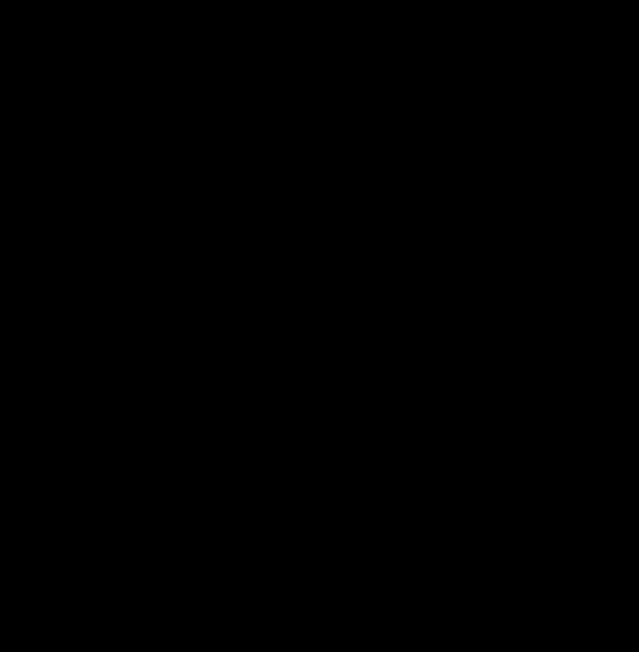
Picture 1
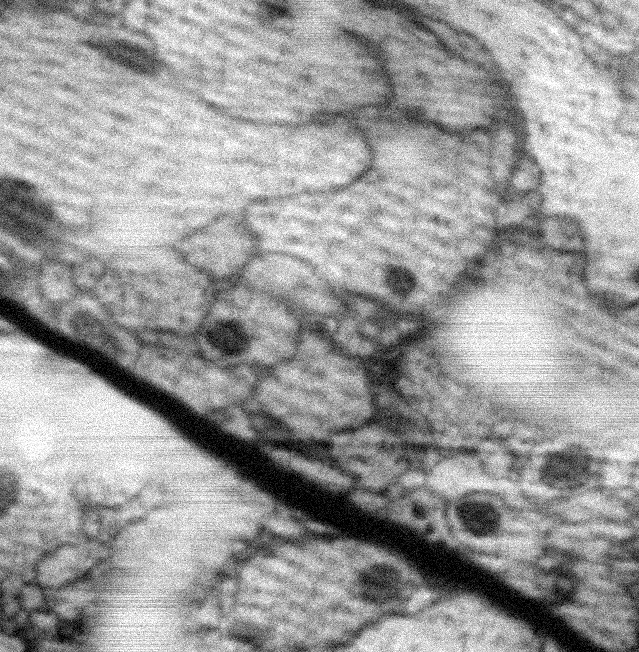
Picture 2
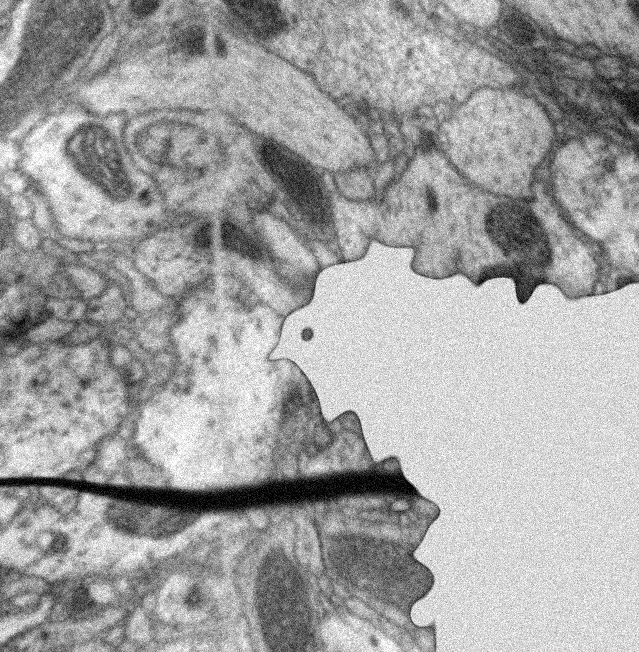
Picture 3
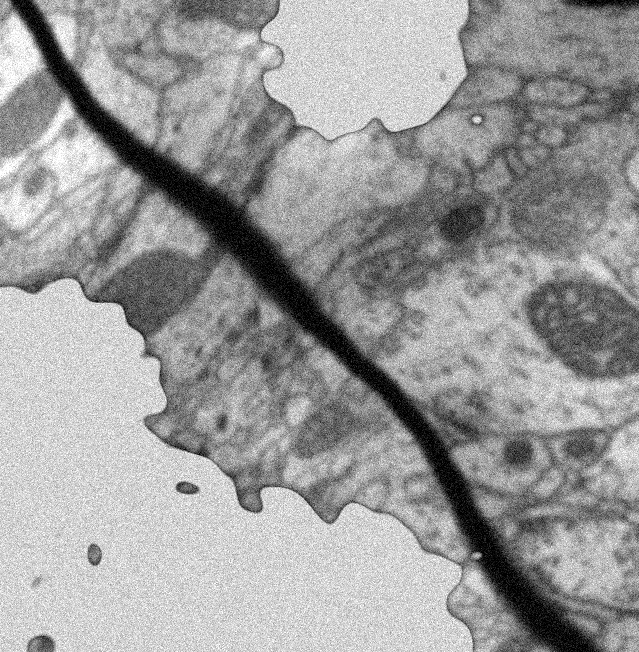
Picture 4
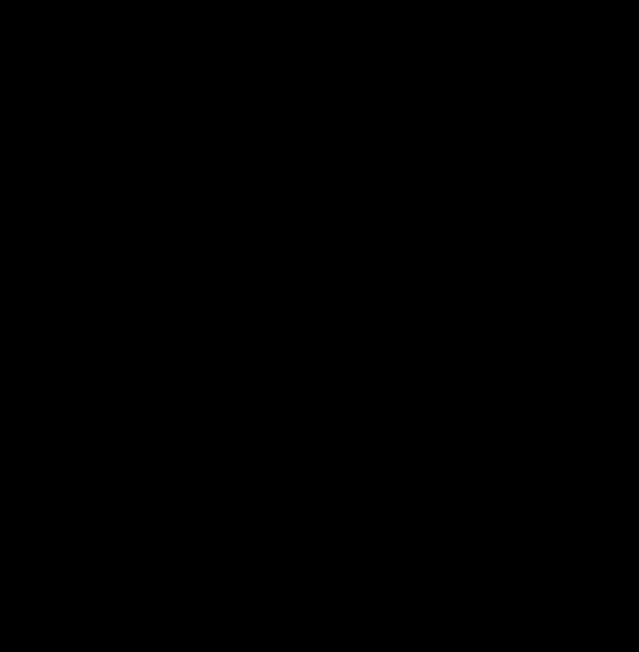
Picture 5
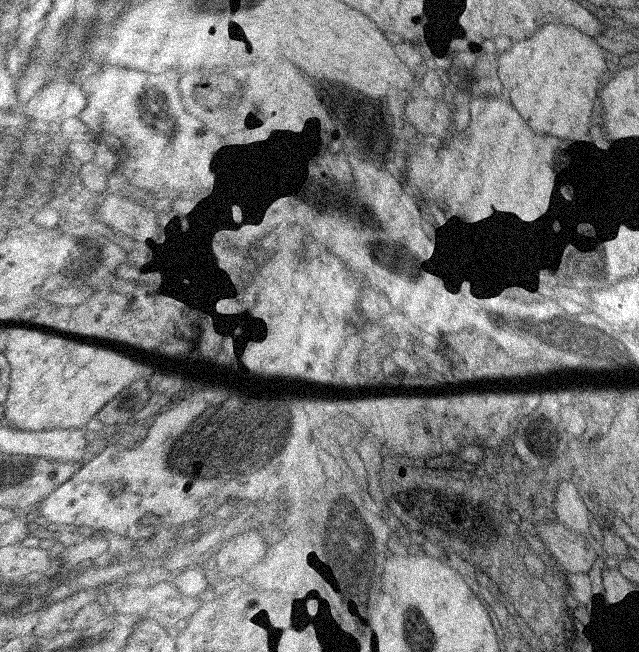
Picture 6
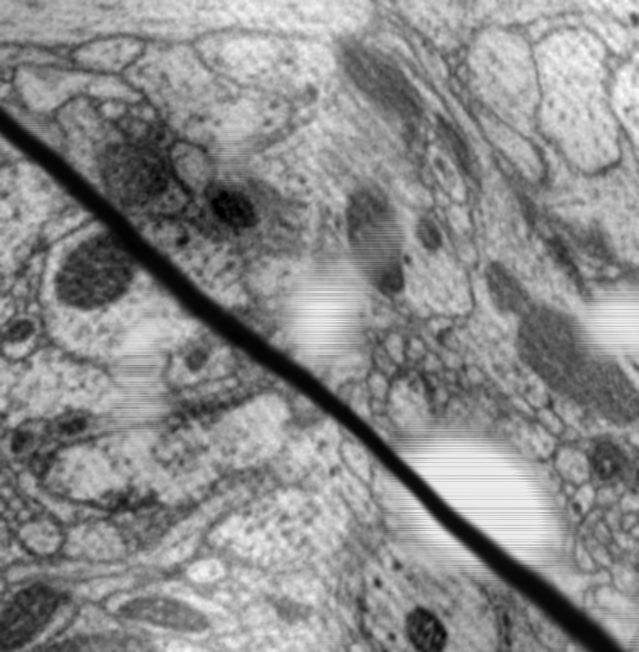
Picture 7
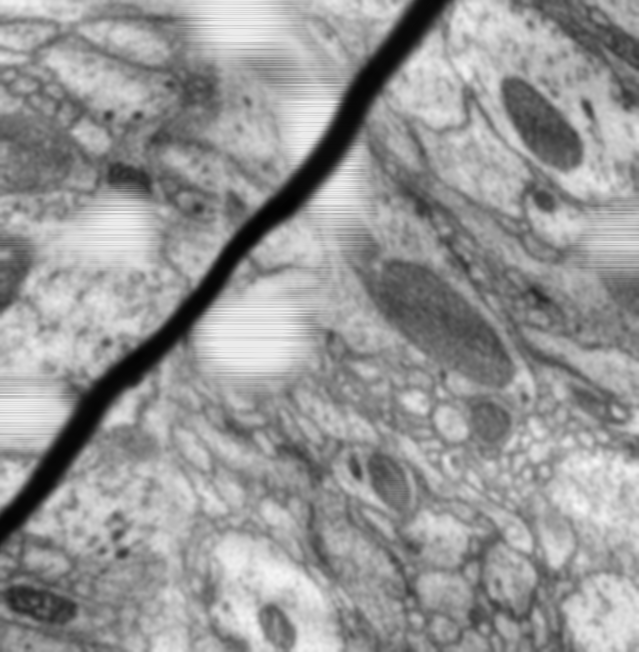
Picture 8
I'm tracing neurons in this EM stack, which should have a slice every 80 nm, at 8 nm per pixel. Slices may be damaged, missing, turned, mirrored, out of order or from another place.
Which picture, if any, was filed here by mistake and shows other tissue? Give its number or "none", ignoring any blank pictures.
2

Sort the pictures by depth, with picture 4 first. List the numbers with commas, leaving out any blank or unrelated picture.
4, 8, 7, 6, 3

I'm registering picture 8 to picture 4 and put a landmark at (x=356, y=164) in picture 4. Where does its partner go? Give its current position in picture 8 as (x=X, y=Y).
(x=226, y=115)

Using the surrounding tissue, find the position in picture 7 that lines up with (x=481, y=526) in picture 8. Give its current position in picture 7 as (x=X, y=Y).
(x=590, y=572)

